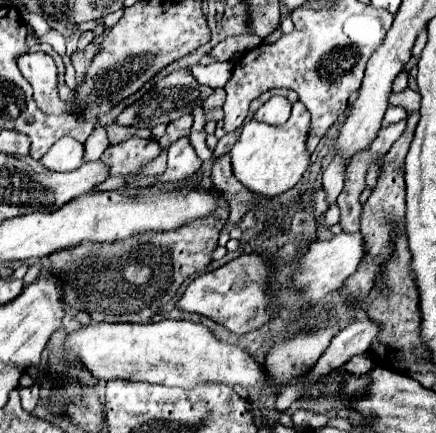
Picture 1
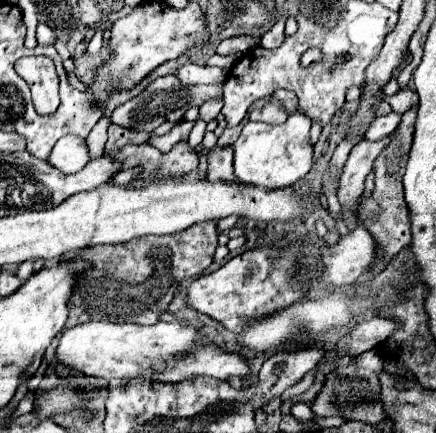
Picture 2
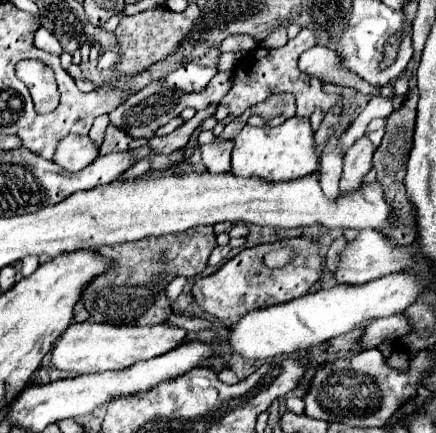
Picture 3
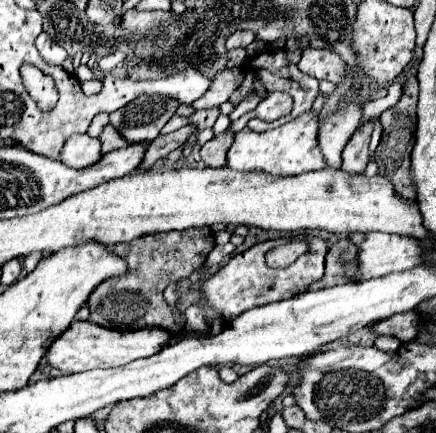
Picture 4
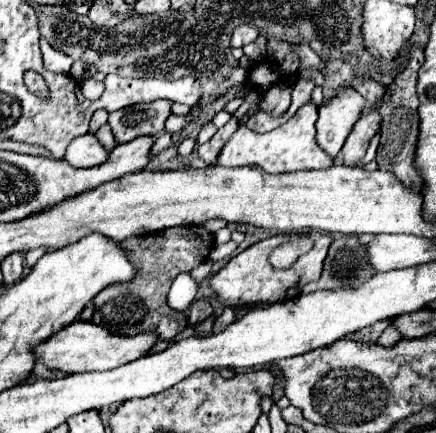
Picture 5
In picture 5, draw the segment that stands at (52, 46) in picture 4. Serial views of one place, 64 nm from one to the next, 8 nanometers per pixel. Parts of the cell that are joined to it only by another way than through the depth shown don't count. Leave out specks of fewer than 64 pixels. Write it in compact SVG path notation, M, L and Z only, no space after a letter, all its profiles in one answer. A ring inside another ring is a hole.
M40 40L40 50L42 50L42 58L44 58L44 66L52 72L64 72L70 74L70 66L72 66L72 58L66 56L60 50L54 50L46 40Z

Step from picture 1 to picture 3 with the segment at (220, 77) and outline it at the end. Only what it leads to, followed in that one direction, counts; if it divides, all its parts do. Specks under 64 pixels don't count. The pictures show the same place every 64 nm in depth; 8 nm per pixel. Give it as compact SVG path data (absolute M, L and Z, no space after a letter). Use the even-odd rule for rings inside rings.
M190 62L190 64L180 66L172 74L168 74L166 82L170 88L178 88L182 92L196 92L204 88L216 74L218 74L218 68L202 68Z

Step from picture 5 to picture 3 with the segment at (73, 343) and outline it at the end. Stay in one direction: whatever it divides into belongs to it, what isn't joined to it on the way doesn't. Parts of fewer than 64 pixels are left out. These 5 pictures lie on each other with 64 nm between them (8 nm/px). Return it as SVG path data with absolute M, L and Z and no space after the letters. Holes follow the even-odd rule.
M76 322L66 328L52 348L52 364L76 374L100 374L106 370L124 370L140 360L166 354L186 342L186 330L170 324L160 326L112 326L96 322Z

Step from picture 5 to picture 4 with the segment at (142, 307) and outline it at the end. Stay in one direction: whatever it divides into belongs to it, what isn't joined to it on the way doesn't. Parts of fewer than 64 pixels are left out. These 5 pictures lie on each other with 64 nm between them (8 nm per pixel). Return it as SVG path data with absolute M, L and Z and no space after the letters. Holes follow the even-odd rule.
M188 228L188 232L166 232L156 236L142 236L140 240L108 246L110 252L120 256L128 264L128 272L104 280L88 296L90 320L108 328L146 328L162 326L172 334L178 330L174 310L164 300L164 288L204 264L210 250L216 246L210 228Z

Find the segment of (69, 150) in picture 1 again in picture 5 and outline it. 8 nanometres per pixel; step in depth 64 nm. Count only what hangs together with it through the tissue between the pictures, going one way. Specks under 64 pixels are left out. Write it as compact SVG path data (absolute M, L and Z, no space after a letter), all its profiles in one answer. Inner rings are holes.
M84 134L74 138L68 148L64 160L74 168L92 168L108 160L108 152L102 148L102 144L92 134Z

